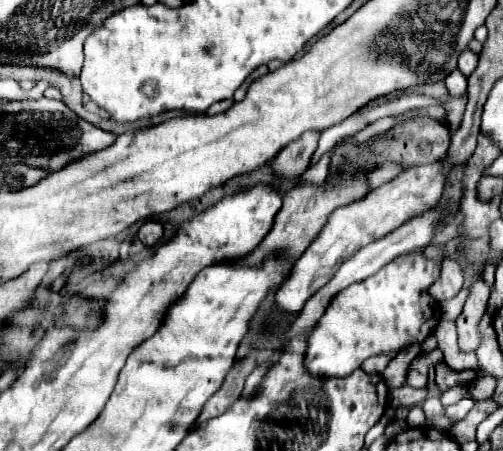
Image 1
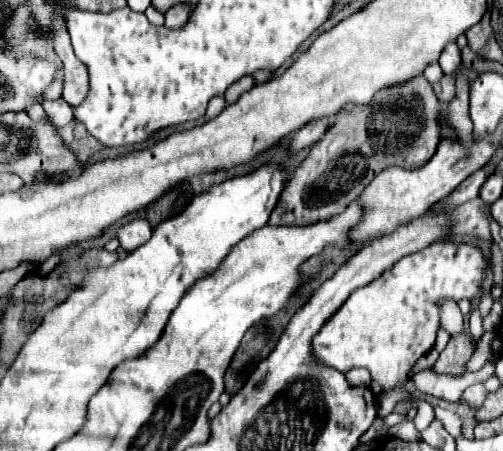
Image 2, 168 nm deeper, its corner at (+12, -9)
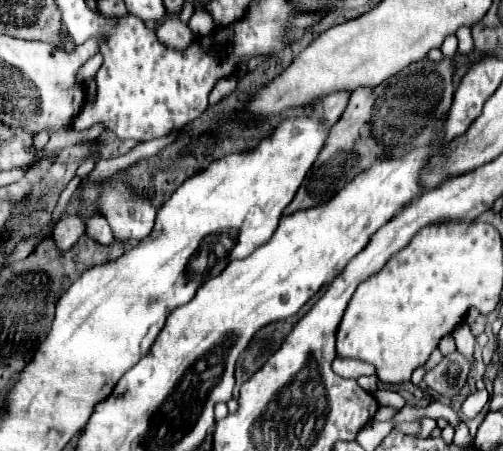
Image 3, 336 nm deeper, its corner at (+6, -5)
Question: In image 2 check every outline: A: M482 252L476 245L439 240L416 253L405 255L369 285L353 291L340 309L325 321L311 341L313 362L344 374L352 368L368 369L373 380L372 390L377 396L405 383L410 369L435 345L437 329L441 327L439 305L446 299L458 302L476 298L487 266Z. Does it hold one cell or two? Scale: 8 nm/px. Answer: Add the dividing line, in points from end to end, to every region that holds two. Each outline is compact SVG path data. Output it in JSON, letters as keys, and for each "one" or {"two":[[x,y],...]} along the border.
{"A":"one"}

